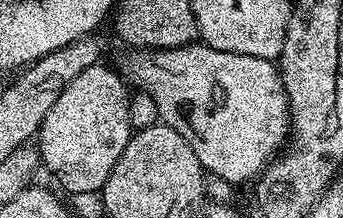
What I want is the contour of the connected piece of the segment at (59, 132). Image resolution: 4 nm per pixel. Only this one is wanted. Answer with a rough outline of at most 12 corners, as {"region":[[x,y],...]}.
{"region":[[106,63],[60,91],[36,134],[70,193],[97,194],[132,132]]}

